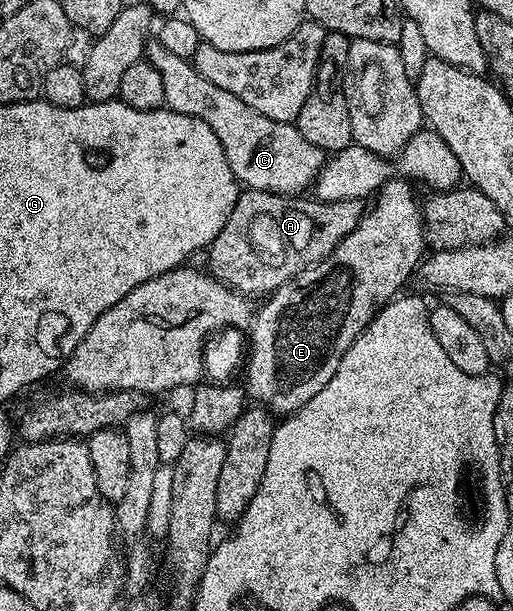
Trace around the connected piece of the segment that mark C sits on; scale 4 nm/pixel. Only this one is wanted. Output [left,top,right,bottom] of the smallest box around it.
[146,39,325,195]

